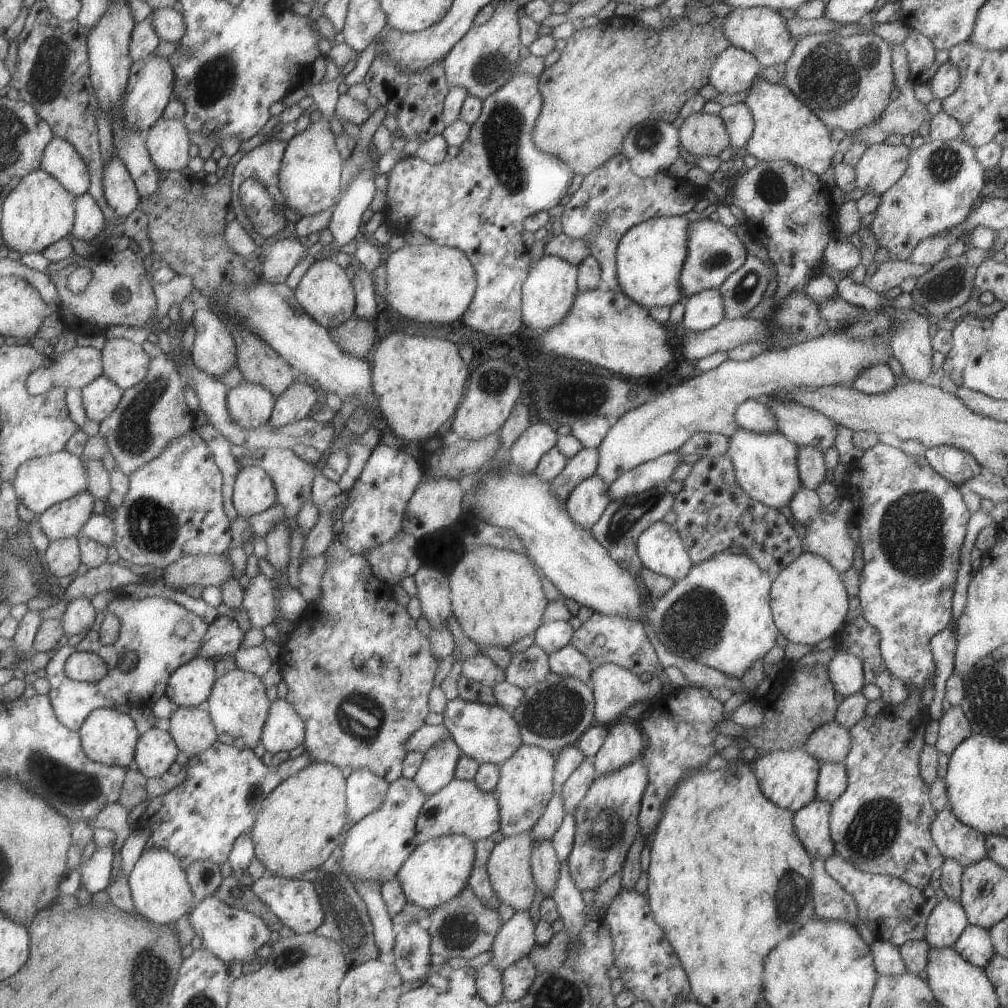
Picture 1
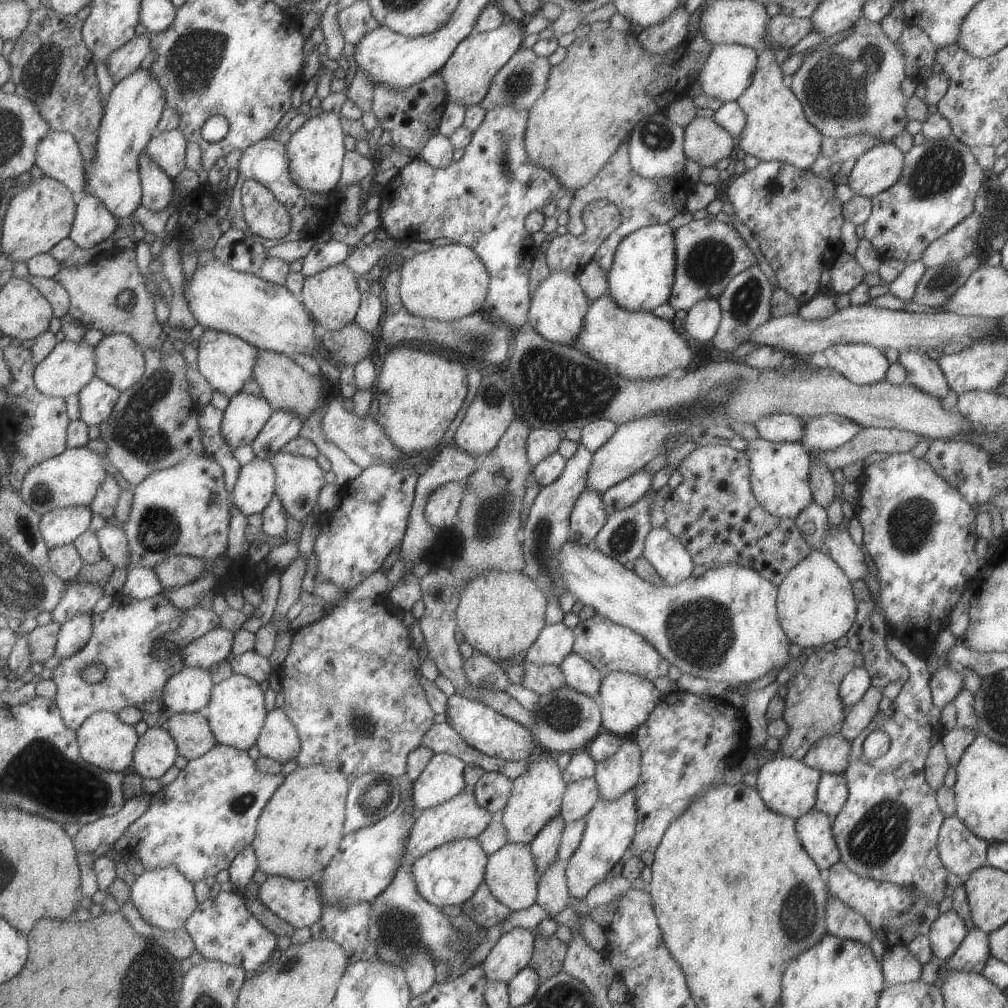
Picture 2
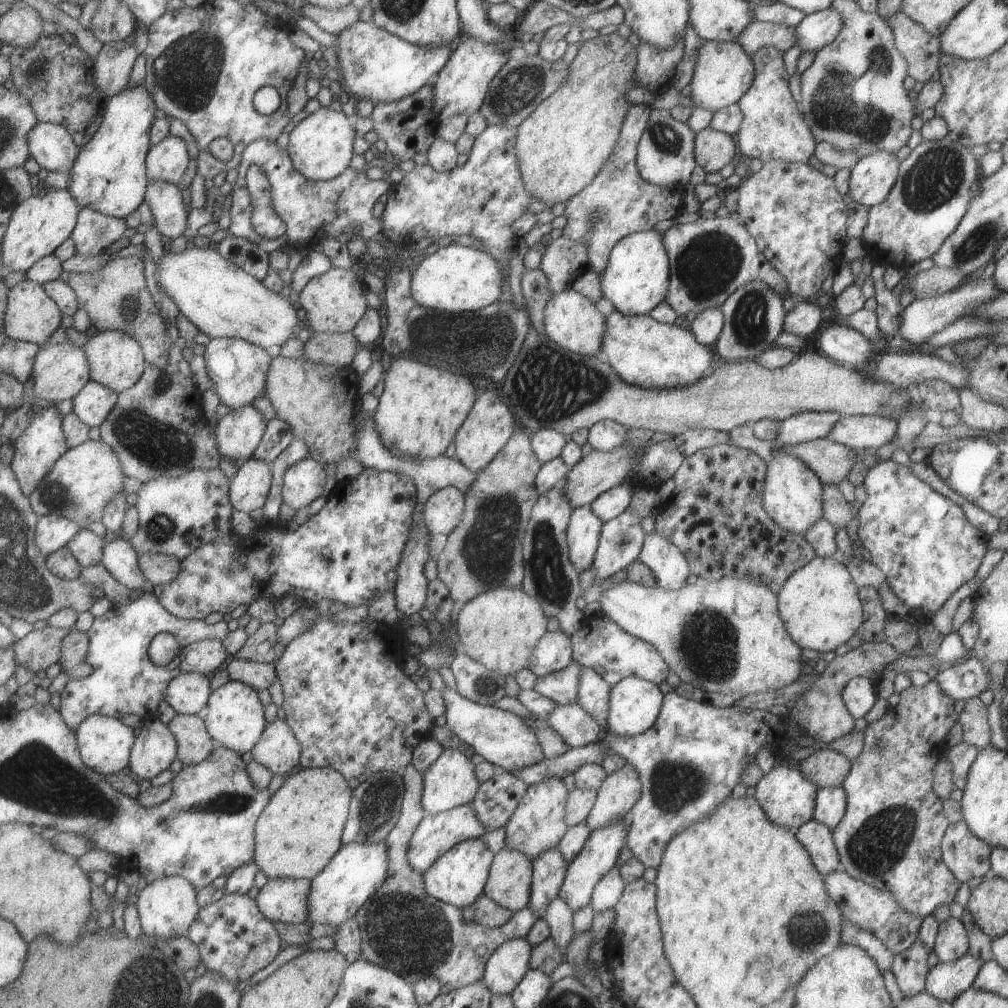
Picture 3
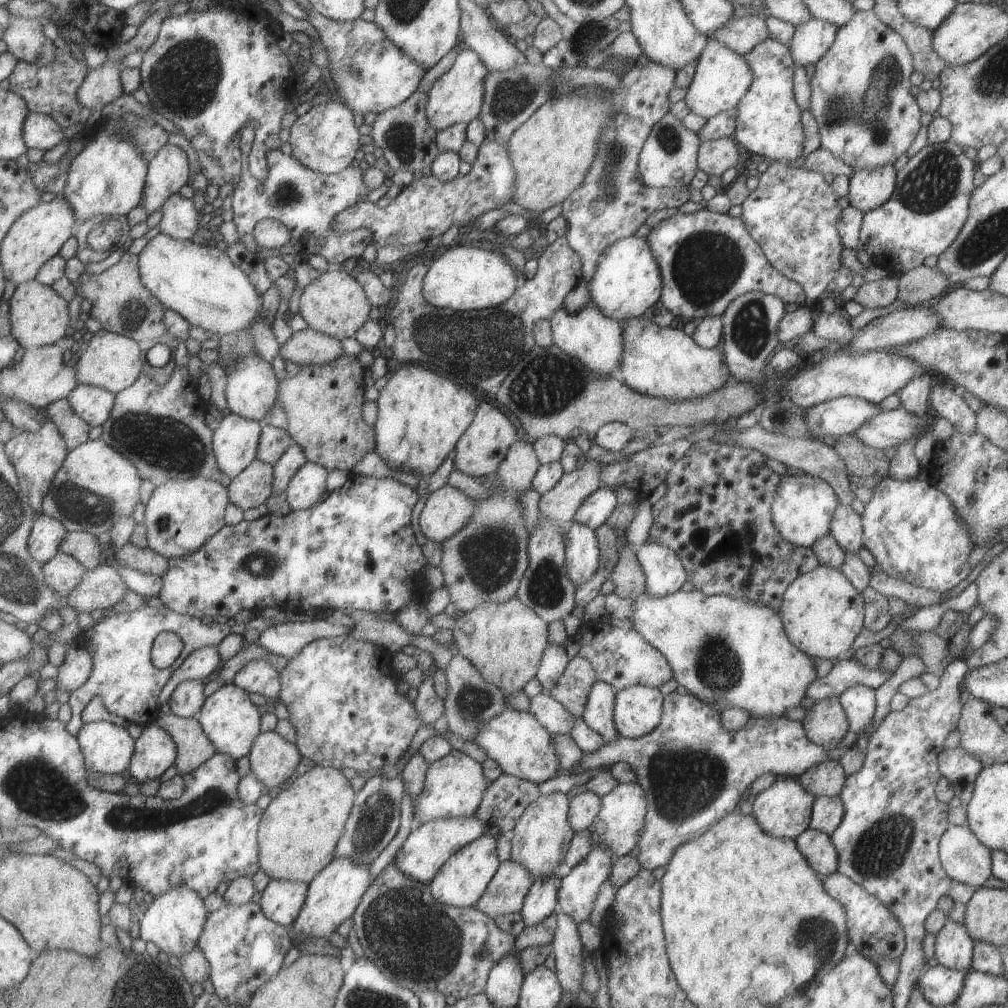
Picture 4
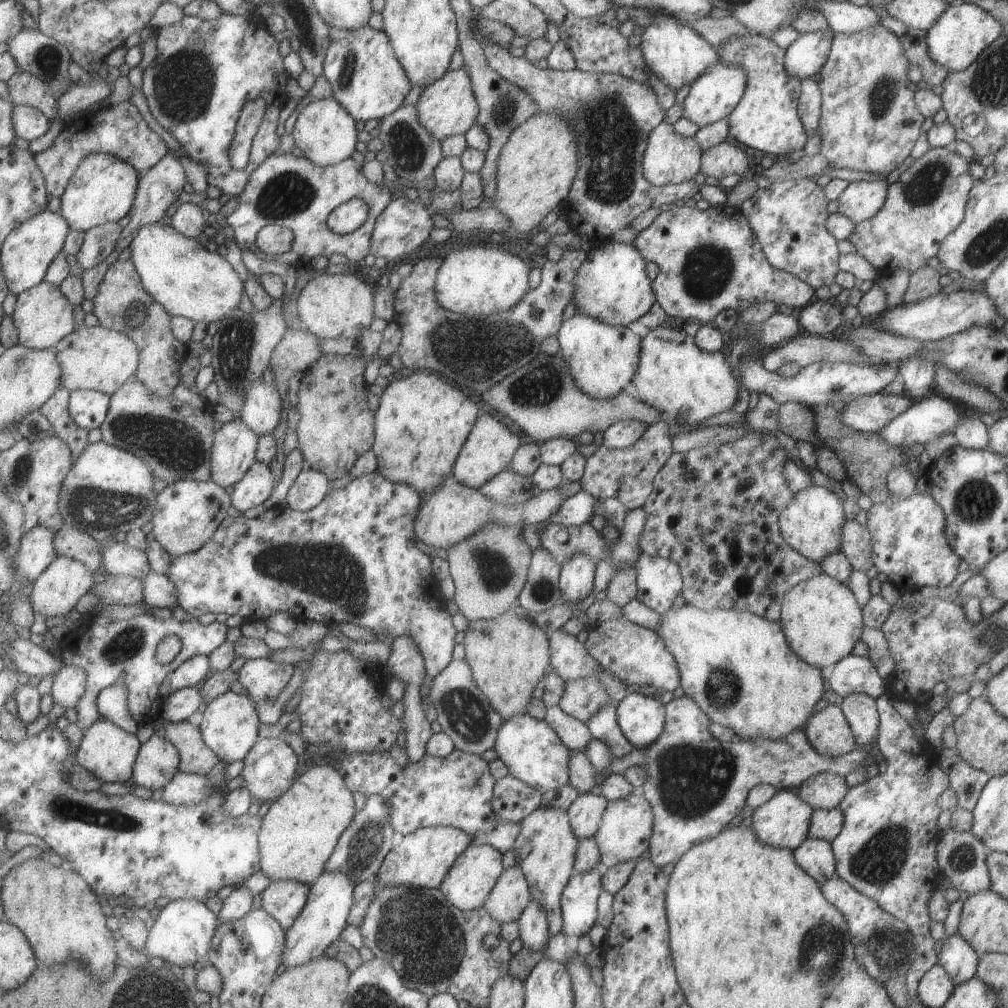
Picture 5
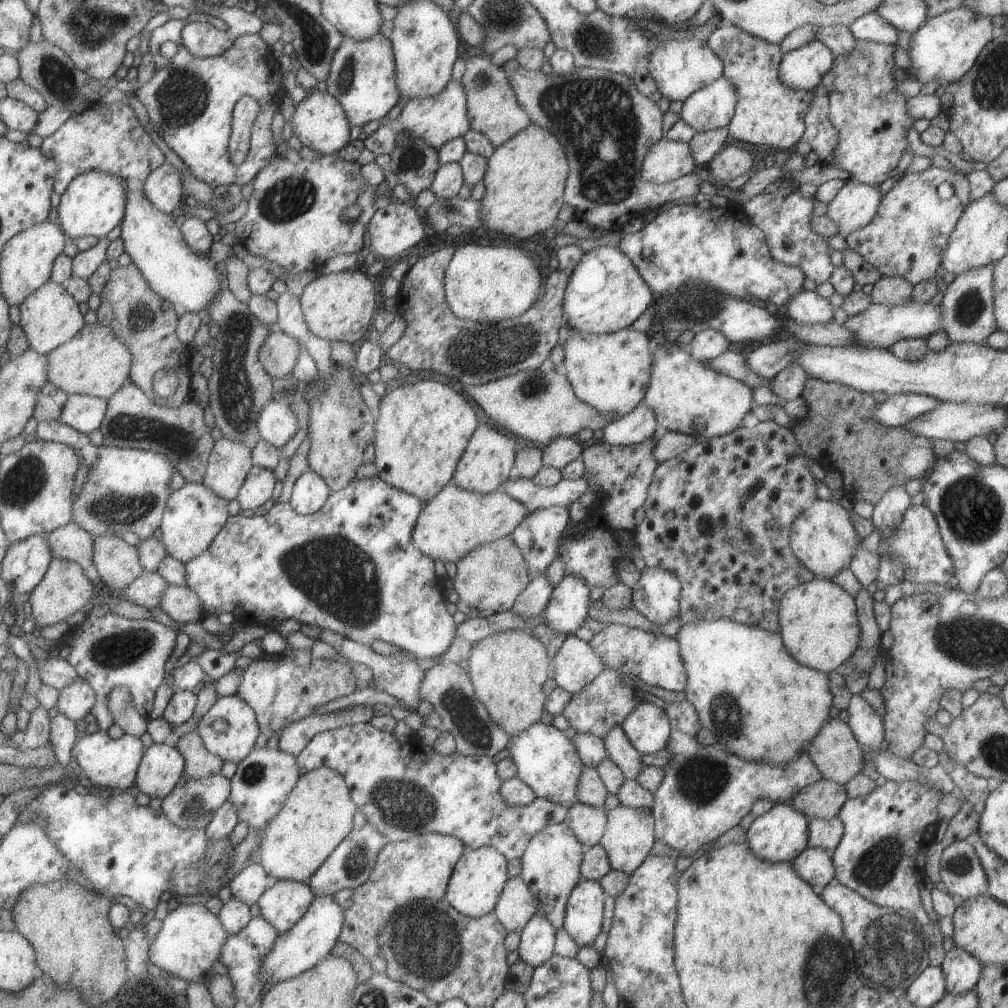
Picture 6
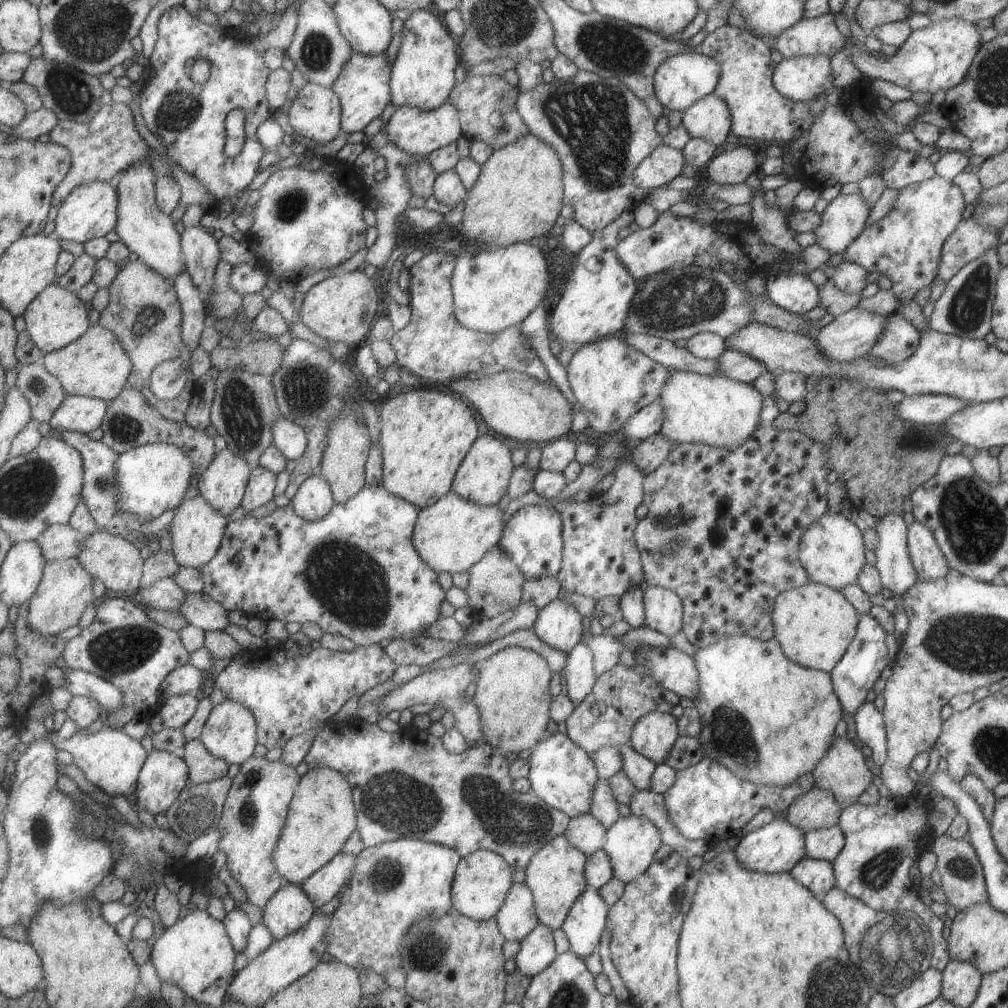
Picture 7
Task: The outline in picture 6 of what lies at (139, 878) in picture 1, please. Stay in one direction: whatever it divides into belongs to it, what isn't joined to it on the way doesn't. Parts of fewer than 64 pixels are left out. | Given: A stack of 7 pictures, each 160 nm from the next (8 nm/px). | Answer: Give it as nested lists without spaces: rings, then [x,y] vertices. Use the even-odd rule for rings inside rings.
[[[205,904],[180,905],[163,921],[161,930],[152,942],[150,948],[150,960],[159,967],[163,973],[174,975],[180,979],[185,979],[191,983],[205,983],[208,987],[212,980],[217,976],[213,972],[213,966],[217,960],[221,962],[222,949],[228,941],[228,930],[224,928],[224,922],[220,915],[216,915]]]

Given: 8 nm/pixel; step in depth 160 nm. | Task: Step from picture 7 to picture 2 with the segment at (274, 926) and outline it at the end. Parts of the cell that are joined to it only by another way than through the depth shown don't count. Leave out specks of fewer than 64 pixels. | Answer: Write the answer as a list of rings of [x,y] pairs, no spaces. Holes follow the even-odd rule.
[[[269,876],[269,879],[260,886],[258,897],[269,908],[272,914],[293,926],[294,932],[290,937],[291,944],[307,942],[311,937],[311,927],[321,916],[322,899],[320,888],[310,878],[293,881],[281,876]]]

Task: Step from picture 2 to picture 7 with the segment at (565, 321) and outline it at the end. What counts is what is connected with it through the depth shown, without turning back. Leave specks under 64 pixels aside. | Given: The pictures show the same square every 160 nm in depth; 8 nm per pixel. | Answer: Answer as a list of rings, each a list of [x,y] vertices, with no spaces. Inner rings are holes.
[[[612,336],[578,346],[565,368],[570,389],[587,417],[588,426],[599,434],[609,435],[619,431],[626,420],[641,407],[657,401],[660,397],[661,387],[667,382],[670,375],[667,367],[653,362],[633,347],[627,346],[621,339]]]

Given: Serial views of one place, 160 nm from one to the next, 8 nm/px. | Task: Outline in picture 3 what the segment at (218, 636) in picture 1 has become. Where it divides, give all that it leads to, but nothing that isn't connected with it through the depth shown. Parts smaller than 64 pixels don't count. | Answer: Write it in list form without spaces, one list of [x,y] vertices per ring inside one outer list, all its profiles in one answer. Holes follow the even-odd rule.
[[[205,639],[185,647],[182,651],[182,672],[207,676],[221,668],[229,656],[224,641],[219,639]]]

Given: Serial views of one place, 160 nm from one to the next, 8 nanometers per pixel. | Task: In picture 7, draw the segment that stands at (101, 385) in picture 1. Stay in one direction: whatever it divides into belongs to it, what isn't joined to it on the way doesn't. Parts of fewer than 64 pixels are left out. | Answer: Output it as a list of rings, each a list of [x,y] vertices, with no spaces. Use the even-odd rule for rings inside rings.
[[[67,395],[49,422],[56,431],[91,432],[102,426],[110,403],[83,395]]]

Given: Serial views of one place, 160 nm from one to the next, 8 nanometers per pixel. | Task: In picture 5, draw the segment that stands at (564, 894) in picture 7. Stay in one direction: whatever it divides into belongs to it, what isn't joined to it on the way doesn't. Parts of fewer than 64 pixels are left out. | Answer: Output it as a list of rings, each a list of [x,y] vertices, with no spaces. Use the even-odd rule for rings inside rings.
[[[539,806],[519,823],[519,834],[513,844],[515,860],[529,886],[530,899],[537,900],[546,911],[549,938],[562,932],[560,900],[563,888],[573,873],[575,850],[578,839],[571,831],[566,810],[553,806]]]

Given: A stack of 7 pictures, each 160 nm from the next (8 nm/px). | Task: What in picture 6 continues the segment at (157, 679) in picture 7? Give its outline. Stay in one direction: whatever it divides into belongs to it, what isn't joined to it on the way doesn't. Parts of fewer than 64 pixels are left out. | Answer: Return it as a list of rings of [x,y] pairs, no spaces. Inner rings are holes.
[[[99,606],[87,615],[85,621],[78,627],[74,627],[65,634],[61,640],[61,656],[68,660],[95,690],[98,696],[96,708],[91,714],[97,718],[99,728],[103,731],[109,730],[116,724],[115,717],[110,709],[110,694],[115,687],[129,687],[135,708],[144,716],[149,718],[155,704],[155,692],[165,682],[165,666],[171,658],[175,644],[177,644],[177,631],[170,629],[164,623],[153,619],[130,619],[125,615],[117,614],[105,606]]]

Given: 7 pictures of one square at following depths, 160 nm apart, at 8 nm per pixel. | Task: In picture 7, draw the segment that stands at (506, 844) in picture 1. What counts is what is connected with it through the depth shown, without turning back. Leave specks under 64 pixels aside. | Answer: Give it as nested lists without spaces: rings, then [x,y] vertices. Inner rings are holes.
[[[513,883],[506,892],[504,903],[494,916],[499,932],[505,941],[525,938],[538,920],[534,909],[532,892],[523,883]]]

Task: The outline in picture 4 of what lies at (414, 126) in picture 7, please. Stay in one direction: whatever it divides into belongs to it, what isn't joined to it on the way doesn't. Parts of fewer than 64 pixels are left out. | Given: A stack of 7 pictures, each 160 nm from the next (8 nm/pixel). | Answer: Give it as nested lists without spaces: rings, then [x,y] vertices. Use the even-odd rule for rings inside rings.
[[[459,47],[458,55],[451,68],[437,78],[426,92],[428,99],[425,111],[428,125],[438,133],[452,124],[463,123],[466,125],[477,117],[480,113],[483,96],[482,78],[488,72],[473,50]]]

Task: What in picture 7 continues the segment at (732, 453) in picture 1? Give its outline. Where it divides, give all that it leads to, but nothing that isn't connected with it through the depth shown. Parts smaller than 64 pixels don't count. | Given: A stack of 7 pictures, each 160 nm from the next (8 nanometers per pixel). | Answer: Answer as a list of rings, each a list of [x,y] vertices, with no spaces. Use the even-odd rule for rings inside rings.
[[[827,510],[803,531],[798,559],[811,582],[840,591],[856,582],[866,563],[862,532],[848,519],[847,514]]]

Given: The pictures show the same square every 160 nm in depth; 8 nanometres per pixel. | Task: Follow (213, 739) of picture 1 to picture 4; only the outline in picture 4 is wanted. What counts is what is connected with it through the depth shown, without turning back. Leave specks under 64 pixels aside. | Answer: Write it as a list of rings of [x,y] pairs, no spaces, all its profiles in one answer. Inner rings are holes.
[[[162,713],[157,724],[161,725],[176,742],[178,757],[175,767],[182,776],[195,772],[218,753],[212,739],[196,717],[180,717],[175,713]]]

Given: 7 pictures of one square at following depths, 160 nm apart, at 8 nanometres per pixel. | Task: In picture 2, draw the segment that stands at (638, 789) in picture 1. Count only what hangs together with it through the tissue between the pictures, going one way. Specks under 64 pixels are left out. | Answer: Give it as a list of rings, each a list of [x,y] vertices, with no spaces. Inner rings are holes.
[[[634,788],[611,802],[598,796],[593,808],[587,812],[586,828],[583,828],[581,841],[568,859],[565,869],[566,886],[570,898],[582,900],[595,884],[603,882],[610,875],[613,866],[623,856],[623,852],[633,838],[636,820]]]

